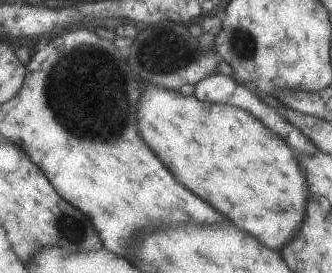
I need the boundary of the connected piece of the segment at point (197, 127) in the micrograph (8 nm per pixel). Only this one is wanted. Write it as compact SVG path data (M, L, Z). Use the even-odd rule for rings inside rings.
M156 86L144 91L139 125L145 140L185 186L206 197L242 229L260 237L268 247L282 249L300 233L310 197L310 187L300 167L301 159L288 141L255 113L232 104L205 102L196 95L188 97L179 90Z

